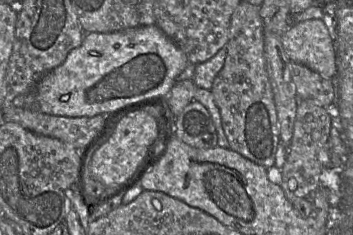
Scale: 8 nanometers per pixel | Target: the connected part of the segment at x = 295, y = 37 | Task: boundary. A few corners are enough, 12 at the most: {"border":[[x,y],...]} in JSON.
{"border":[[323,20],[292,24],[281,36],[290,62],[334,80],[333,31]]}

